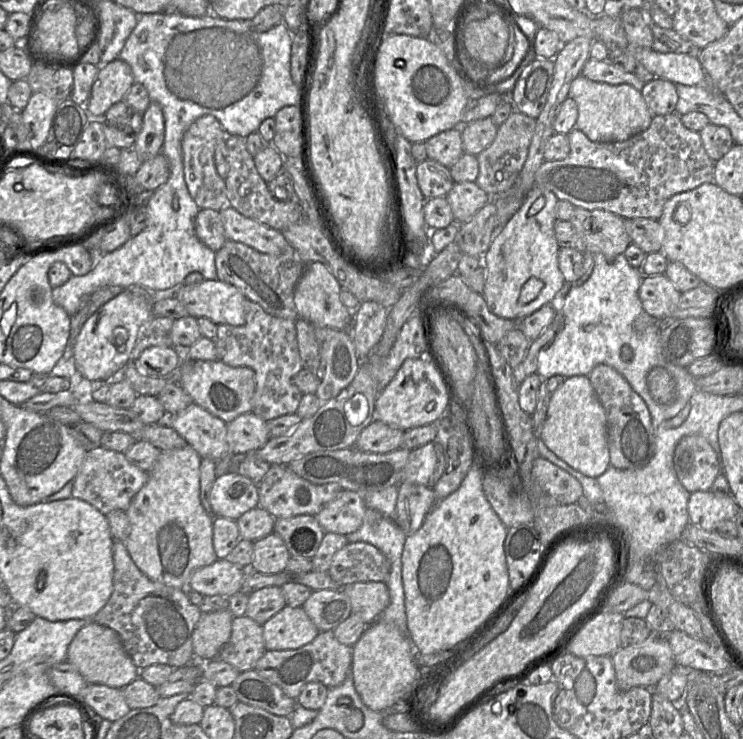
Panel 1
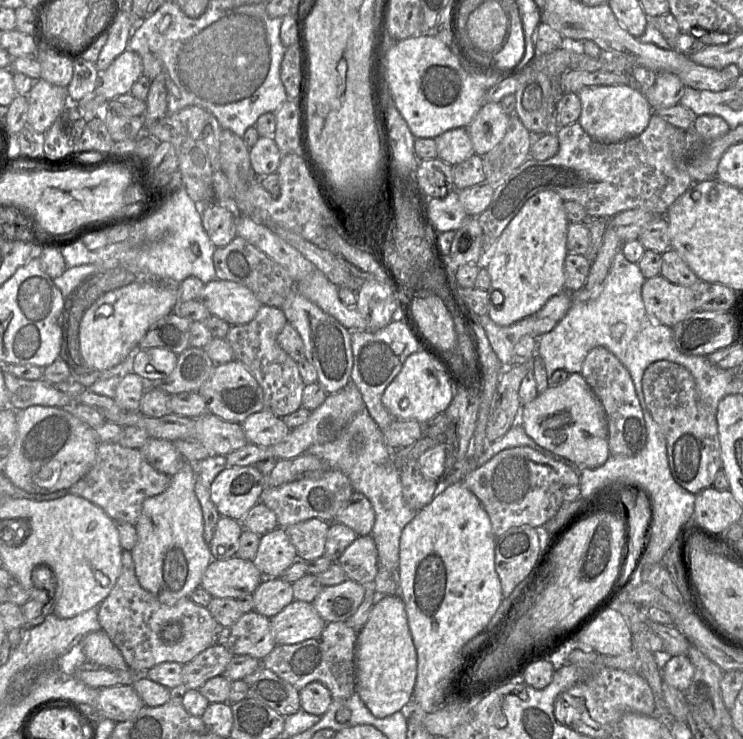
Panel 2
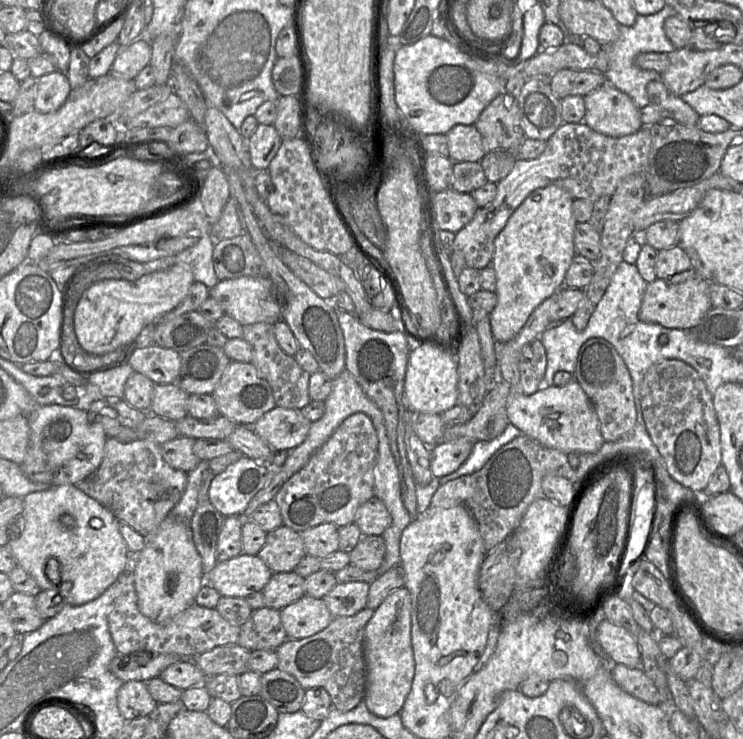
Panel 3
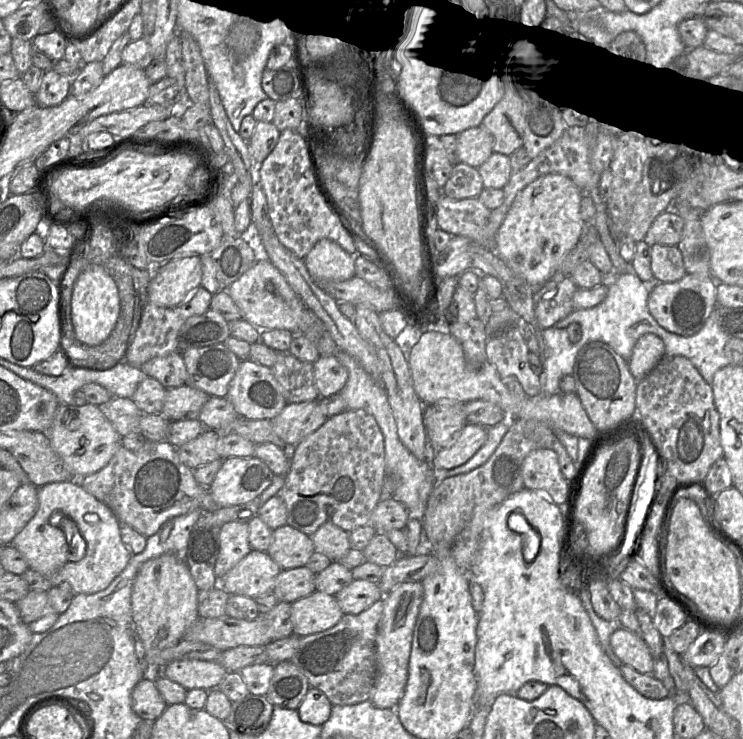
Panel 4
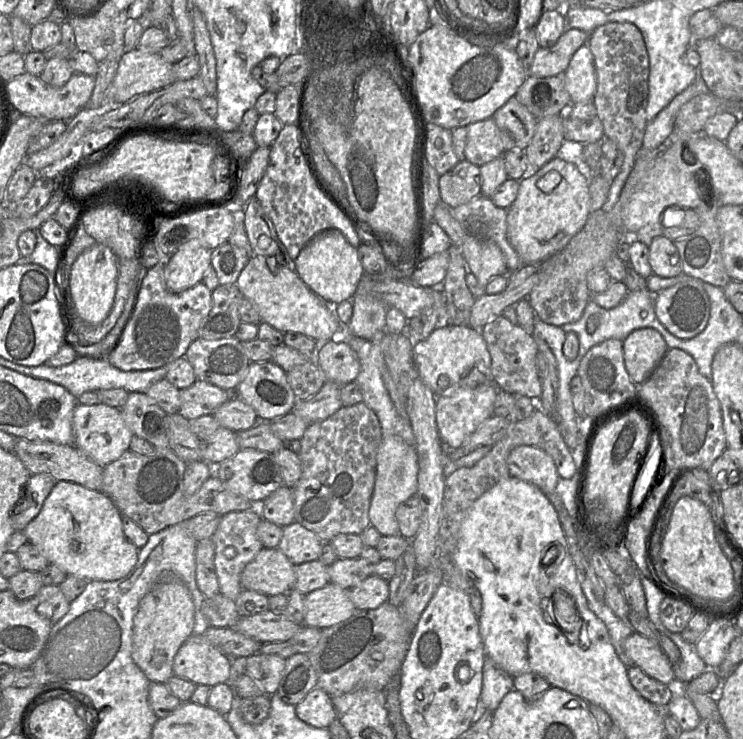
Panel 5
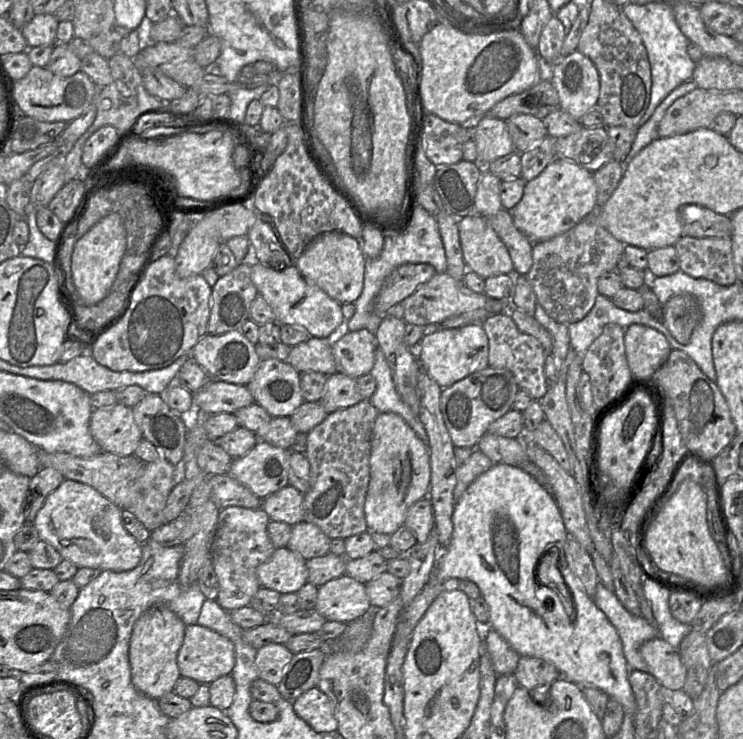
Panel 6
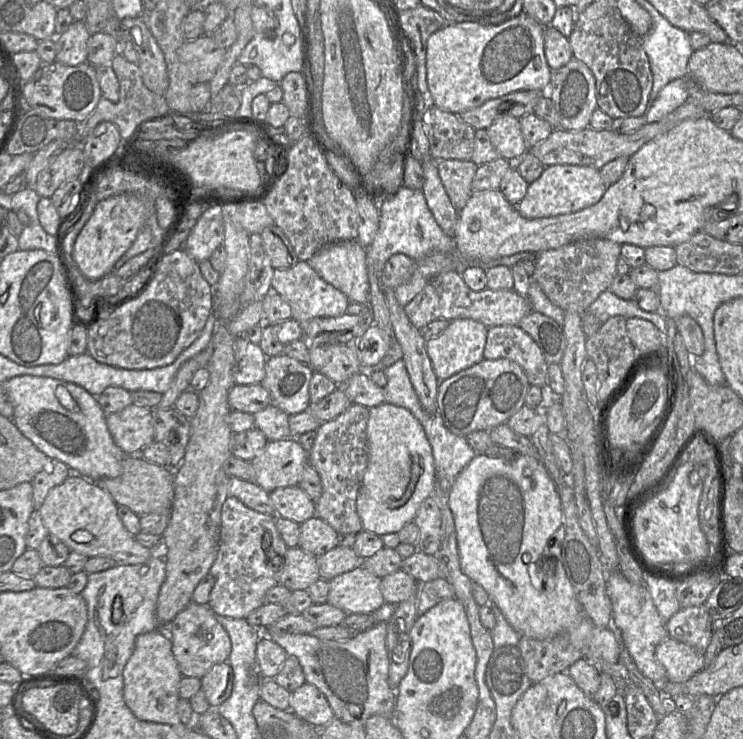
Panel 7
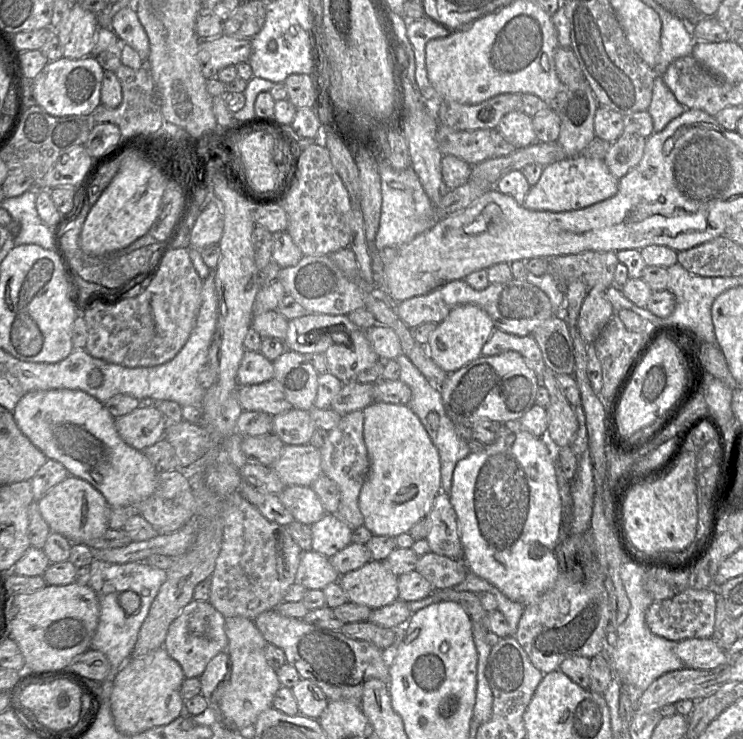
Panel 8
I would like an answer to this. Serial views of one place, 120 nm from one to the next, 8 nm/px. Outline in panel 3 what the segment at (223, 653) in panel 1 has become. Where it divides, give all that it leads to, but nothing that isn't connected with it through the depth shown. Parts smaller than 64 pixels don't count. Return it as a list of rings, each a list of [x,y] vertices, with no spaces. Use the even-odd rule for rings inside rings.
[[[262,607],[251,612],[240,627],[237,643],[251,651],[276,649],[288,637],[282,626],[280,610]]]

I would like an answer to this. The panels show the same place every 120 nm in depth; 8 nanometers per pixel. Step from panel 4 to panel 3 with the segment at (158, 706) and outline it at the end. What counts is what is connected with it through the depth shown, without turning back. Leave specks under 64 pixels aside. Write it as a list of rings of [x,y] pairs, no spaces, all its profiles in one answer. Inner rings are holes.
[[[124,682],[117,693],[117,705],[125,720],[132,720],[150,714],[158,705],[151,696],[146,682]]]

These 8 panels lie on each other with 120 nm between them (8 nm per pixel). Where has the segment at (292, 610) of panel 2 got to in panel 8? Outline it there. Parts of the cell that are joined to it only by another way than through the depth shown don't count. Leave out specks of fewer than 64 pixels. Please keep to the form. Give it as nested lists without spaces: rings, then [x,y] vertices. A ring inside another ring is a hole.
[[[370,560],[359,569],[341,576],[337,582],[349,602],[371,609],[382,608],[399,599],[398,576],[383,561]]]

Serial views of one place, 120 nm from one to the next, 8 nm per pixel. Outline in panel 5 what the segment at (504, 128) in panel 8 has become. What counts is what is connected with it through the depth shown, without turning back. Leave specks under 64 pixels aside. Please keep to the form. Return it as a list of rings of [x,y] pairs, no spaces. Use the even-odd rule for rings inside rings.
[[[492,117],[465,127],[467,136],[464,154],[467,161],[481,166],[503,155],[499,129]]]

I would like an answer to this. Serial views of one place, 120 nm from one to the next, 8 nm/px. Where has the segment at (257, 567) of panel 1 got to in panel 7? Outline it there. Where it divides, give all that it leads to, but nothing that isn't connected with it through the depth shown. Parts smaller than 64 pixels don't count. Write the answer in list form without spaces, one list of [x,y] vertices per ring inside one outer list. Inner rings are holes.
[[[314,516],[300,524],[299,547],[318,557],[338,546],[338,536],[333,527]]]

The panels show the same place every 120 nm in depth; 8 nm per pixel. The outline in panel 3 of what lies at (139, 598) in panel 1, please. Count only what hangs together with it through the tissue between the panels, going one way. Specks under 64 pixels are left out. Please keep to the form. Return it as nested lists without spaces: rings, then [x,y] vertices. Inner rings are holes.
[[[131,562],[117,580],[121,584],[121,592],[116,597],[108,615],[108,624],[118,655],[148,651],[176,654],[182,659],[195,659],[200,654],[217,646],[237,643],[240,628],[224,619],[215,608],[206,608],[194,603],[171,619],[161,623],[156,623],[145,617],[137,605]]]

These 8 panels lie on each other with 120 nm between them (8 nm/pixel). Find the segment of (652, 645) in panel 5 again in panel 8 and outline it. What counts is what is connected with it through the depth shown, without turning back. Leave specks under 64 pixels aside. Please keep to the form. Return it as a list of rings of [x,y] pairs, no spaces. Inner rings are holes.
[[[712,638],[677,641],[676,654],[685,667],[695,670],[711,670],[726,661],[726,651]]]

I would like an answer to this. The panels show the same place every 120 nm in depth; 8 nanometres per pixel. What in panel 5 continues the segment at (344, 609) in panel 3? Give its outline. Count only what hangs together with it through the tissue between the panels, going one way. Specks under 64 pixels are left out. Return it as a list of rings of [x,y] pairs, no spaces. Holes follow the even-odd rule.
[[[371,575],[357,586],[348,589],[349,597],[357,610],[372,610],[388,601],[389,582],[377,575]]]

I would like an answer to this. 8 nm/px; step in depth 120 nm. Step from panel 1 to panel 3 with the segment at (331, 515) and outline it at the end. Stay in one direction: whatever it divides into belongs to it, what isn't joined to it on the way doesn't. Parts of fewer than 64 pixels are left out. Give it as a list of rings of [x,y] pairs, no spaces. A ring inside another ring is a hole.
[[[376,496],[358,508],[354,520],[363,535],[381,535],[391,522],[392,517],[389,511]]]

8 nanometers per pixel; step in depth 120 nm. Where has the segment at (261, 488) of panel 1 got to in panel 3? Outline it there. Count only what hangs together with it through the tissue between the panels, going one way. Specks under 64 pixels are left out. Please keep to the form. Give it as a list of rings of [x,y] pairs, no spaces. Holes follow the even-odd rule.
[[[364,413],[347,417],[332,436],[310,457],[306,465],[295,472],[274,497],[283,525],[296,532],[321,523],[334,523],[338,528],[354,523],[358,508],[374,497],[374,466],[378,456],[378,437],[371,419]]]

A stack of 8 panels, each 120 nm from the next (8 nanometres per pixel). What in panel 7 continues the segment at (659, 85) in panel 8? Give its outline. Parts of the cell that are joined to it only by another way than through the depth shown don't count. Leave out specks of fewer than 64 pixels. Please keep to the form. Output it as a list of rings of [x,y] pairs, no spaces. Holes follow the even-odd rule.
[[[678,78],[662,88],[645,115],[646,123],[655,123],[683,105],[689,97],[689,78]]]

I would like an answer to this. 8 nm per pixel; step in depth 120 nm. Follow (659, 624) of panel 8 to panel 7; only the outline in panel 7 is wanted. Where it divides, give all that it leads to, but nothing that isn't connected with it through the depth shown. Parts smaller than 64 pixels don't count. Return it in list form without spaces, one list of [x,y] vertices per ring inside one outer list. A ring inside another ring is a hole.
[[[706,607],[680,608],[667,622],[669,637],[705,653],[714,632],[714,622]]]

